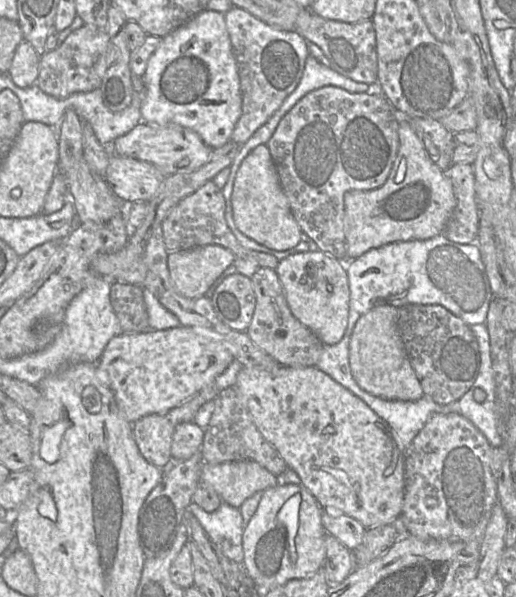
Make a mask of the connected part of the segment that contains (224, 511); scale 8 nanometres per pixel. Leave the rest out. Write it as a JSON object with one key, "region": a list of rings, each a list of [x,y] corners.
{"region":[[[222,501],[217,510],[209,513],[191,502],[187,510],[192,512],[210,539],[227,558],[237,564],[243,564],[242,537],[244,527],[238,508]]]}

